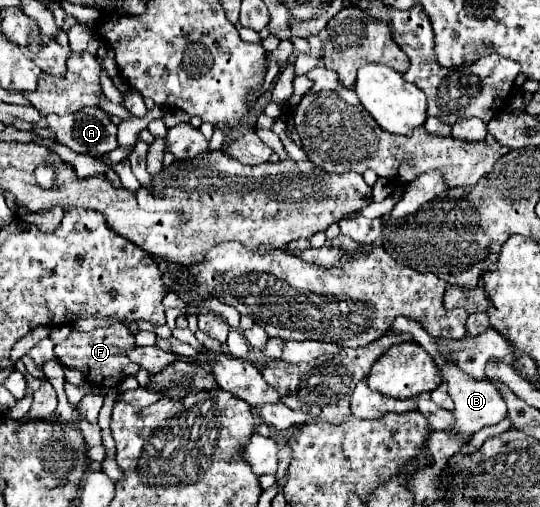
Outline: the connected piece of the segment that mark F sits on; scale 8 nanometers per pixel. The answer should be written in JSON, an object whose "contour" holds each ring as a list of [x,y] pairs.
{"contour":[[[114,324],[110,328],[98,328],[92,332],[70,332],[70,336],[62,344],[58,344],[54,352],[64,366],[78,368],[94,386],[106,388],[116,386],[122,378],[136,374],[138,366],[124,356],[130,346],[134,346],[132,332],[124,324]]]}

